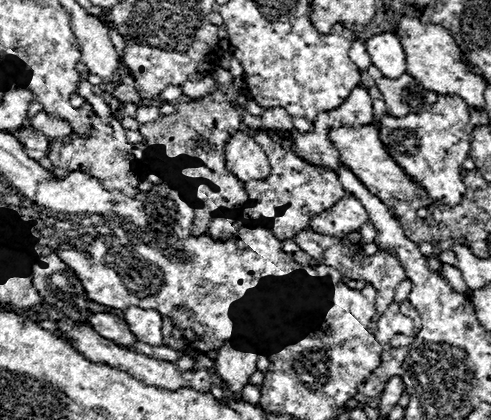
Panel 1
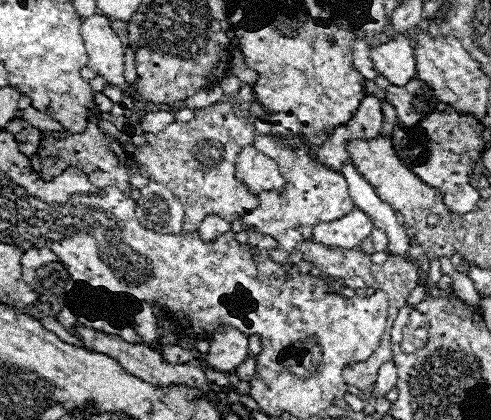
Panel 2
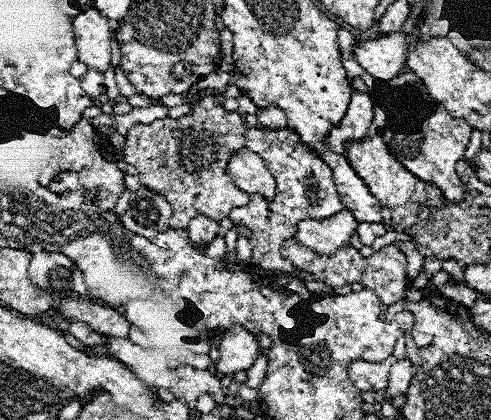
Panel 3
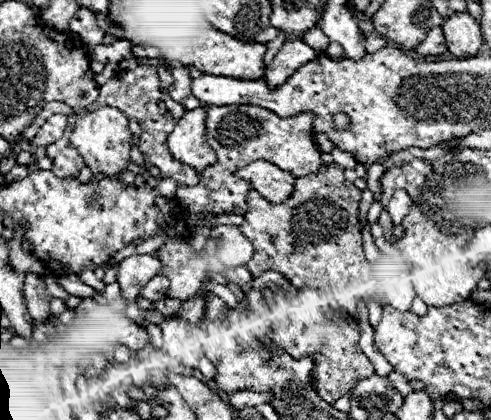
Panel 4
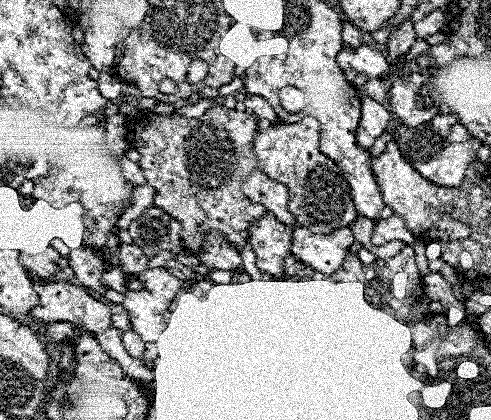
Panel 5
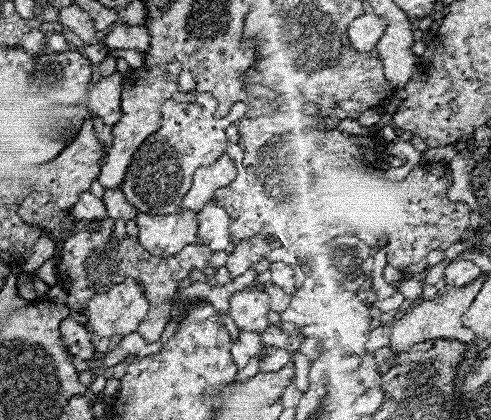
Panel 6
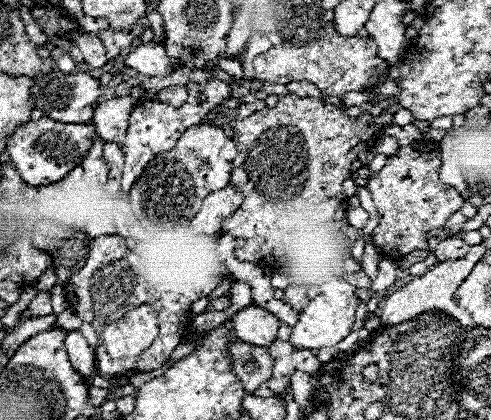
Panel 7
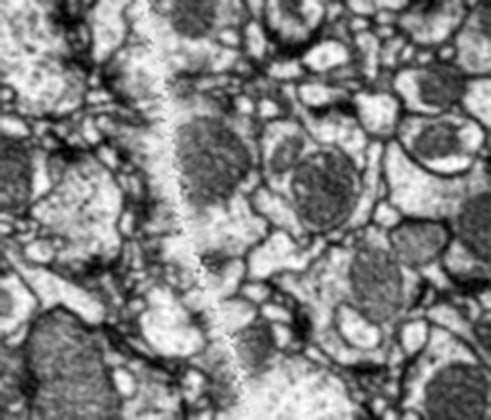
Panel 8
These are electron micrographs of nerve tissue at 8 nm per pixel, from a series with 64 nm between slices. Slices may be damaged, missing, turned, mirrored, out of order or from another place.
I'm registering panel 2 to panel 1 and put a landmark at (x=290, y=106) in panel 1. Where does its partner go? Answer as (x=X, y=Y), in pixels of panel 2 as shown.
(x=300, y=114)

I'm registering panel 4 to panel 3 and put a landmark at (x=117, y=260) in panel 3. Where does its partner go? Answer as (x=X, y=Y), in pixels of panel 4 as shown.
(x=244, y=360)

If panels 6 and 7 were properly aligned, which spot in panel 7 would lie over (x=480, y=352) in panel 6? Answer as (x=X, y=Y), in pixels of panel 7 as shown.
(x=471, y=331)

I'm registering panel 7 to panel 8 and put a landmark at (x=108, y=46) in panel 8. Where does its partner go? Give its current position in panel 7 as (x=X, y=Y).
(x=384, y=39)

